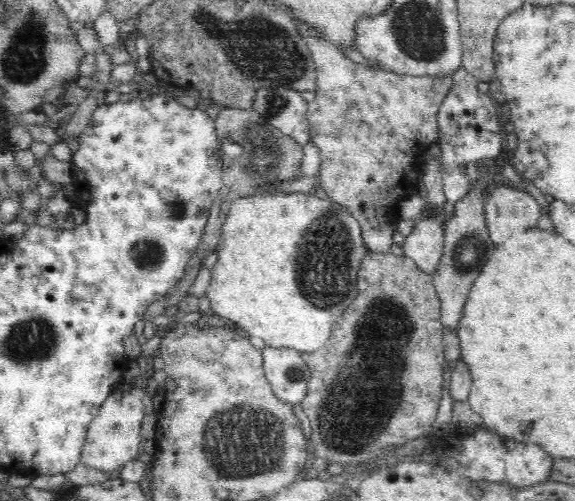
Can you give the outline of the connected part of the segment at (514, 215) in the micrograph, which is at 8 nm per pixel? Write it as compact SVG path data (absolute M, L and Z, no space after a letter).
M499 182L492 186L490 196L484 203L485 221L491 241L499 246L515 233L529 228L537 228L537 219L541 217L539 204L531 194L523 192L520 186L505 187Z

